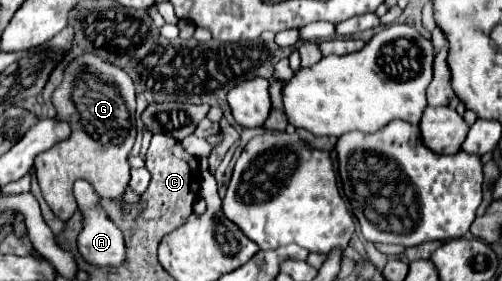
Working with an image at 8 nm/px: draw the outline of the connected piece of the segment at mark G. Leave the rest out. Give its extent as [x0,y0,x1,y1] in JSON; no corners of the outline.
[34,53,136,221]

